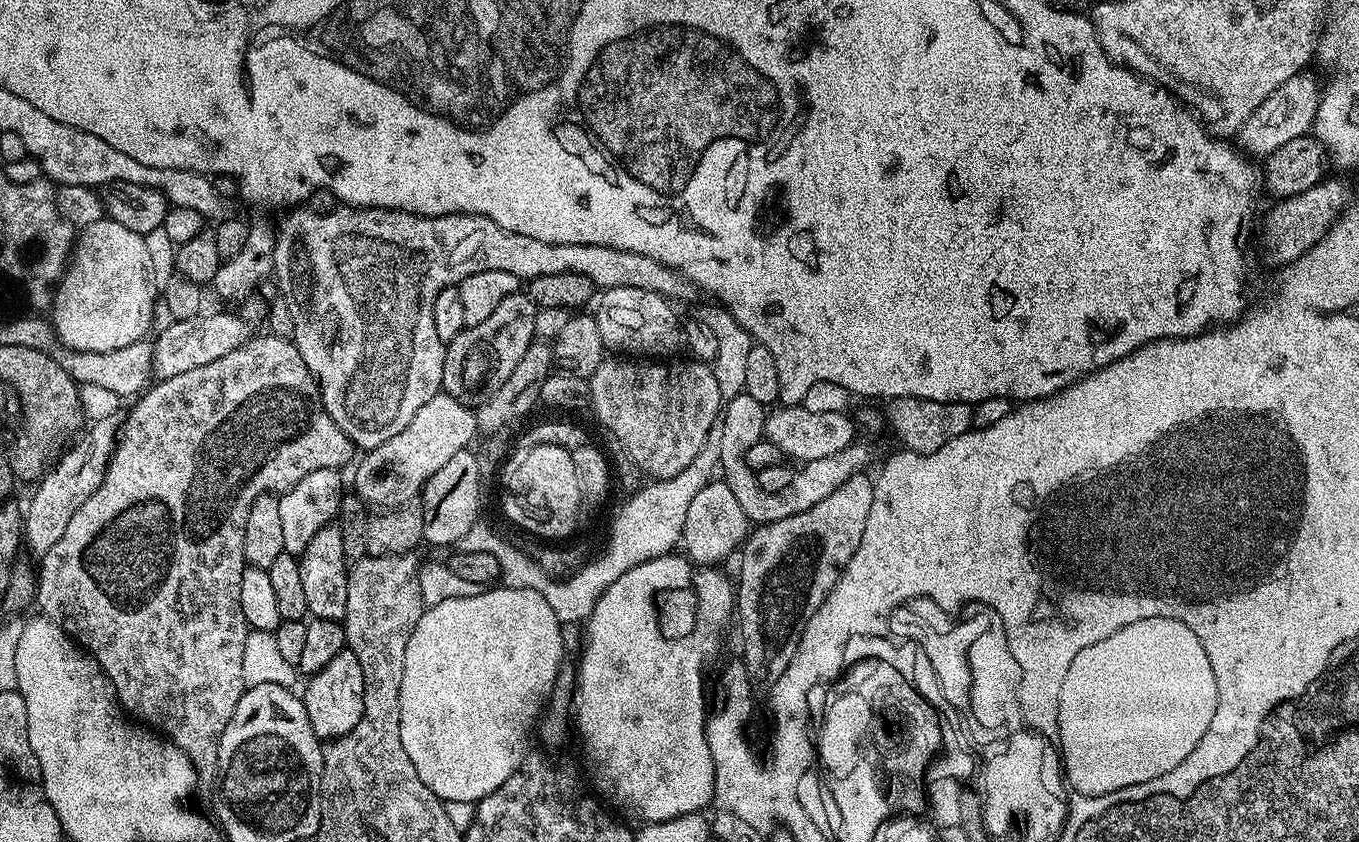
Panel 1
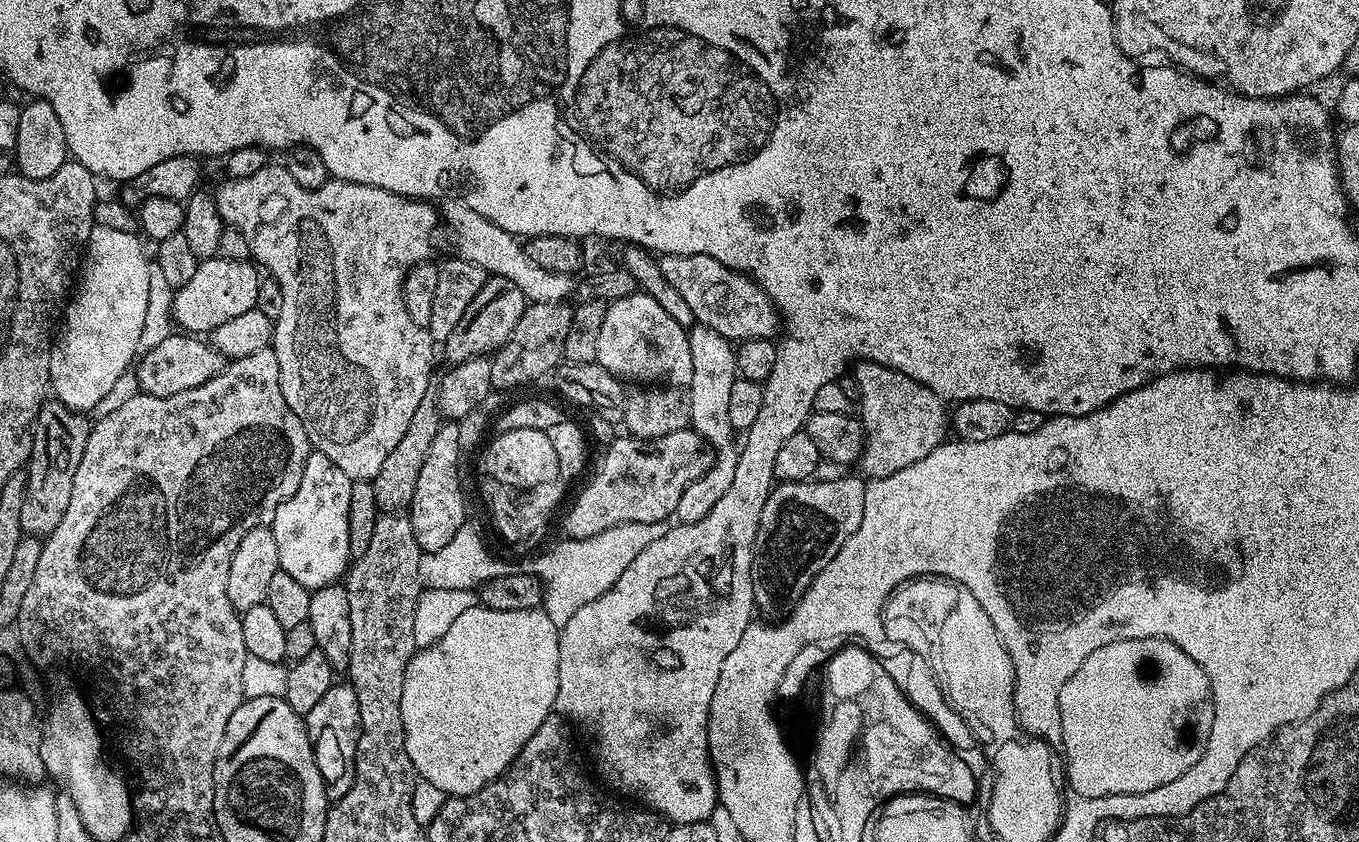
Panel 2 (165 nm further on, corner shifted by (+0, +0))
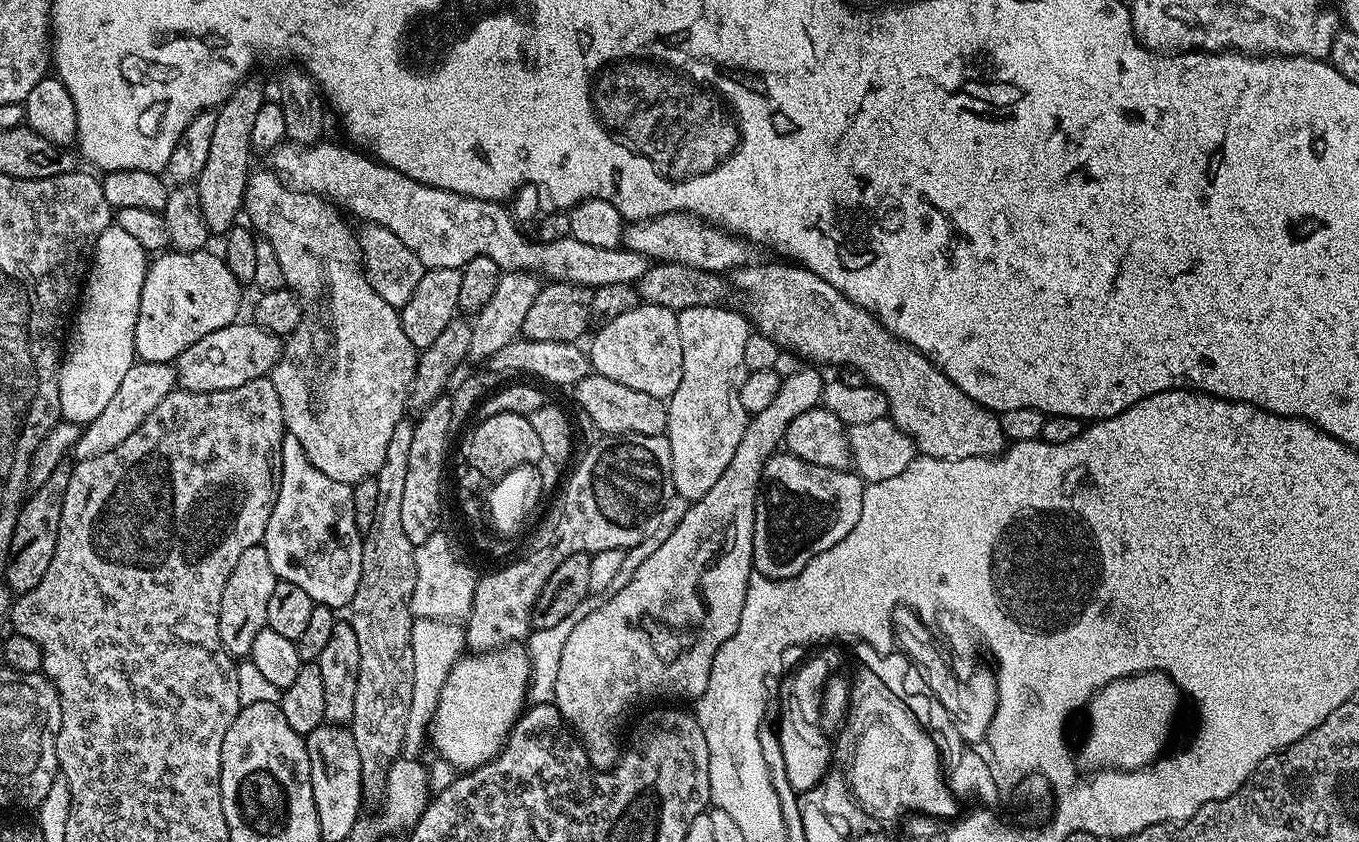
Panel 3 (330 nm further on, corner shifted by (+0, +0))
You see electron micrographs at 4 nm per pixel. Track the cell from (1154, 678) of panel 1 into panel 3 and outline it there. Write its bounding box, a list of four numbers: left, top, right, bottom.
[1079,672,1182,764]

